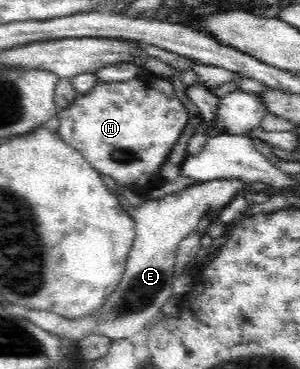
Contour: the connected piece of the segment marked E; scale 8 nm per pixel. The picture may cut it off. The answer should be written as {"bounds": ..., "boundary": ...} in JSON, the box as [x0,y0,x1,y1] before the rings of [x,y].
{"bounds":[25,178,246,342],"boundary":[[[235,178],[196,181],[190,187],[168,194],[160,200],[148,199],[139,208],[127,206],[126,211],[135,222],[134,242],[128,253],[122,280],[116,290],[103,302],[101,309],[77,319],[68,319],[56,312],[30,309],[25,314],[26,320],[50,334],[74,342],[89,334],[106,336],[111,342],[119,339],[131,340],[134,334],[160,316],[160,308],[174,295],[172,283],[176,275],[174,272],[176,253],[180,241],[193,233],[199,225],[199,220],[209,211],[222,211],[242,188],[246,188],[245,182]]]}

